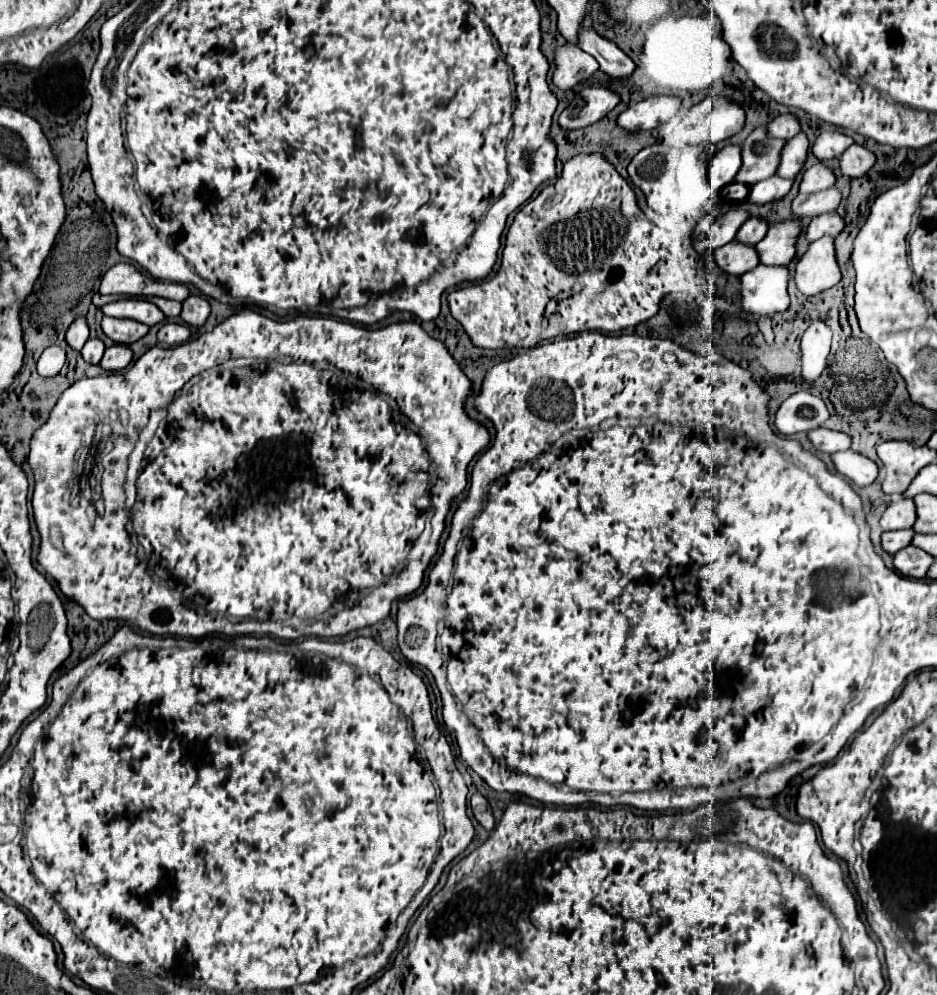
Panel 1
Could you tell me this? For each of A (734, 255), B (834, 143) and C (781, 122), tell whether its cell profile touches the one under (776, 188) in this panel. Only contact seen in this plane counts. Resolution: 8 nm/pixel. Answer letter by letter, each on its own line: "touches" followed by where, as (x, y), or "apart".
A: apart
B: apart
C: apart

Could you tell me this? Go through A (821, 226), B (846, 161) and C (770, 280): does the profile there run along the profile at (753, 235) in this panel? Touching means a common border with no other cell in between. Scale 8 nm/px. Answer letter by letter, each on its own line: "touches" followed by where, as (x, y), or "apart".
A: apart
B: apart
C: apart

